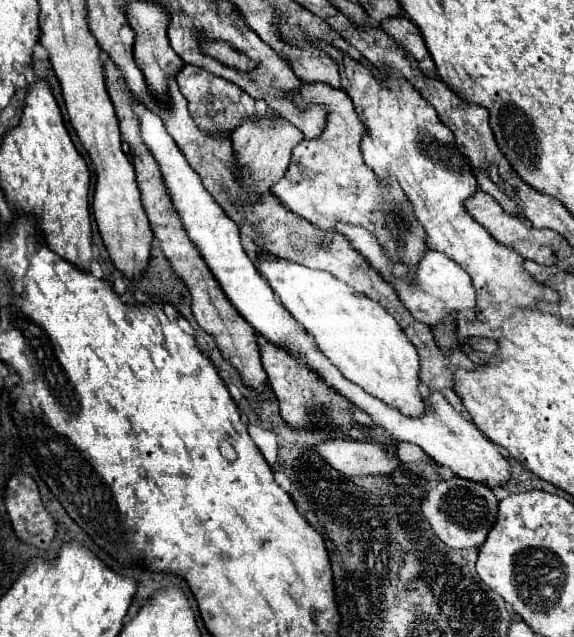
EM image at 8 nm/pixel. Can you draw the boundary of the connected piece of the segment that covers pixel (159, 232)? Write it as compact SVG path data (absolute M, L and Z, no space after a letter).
M110 58L106 60L104 70L106 70L108 94L114 102L116 116L120 120L122 138L130 144L130 150L134 150L132 162L134 162L134 168L136 168L138 186L140 186L140 192L142 192L142 204L144 204L144 210L150 218L152 232L154 232L156 240L160 242L162 252L170 260L174 272L186 282L186 286L192 294L192 312L194 312L194 318L200 324L200 328L216 338L216 344L218 344L224 360L228 360L234 368L238 368L244 384L254 386L258 390L258 386L266 386L268 378L266 378L266 372L264 372L262 362L260 362L256 332L234 308L230 308L230 302L226 302L226 296L218 290L218 284L214 282L214 278L210 278L210 270L206 270L204 262L198 258L198 250L194 250L194 246L190 246L186 232L182 232L182 224L178 222L178 214L174 214L174 210L170 210L170 198L166 198L166 188L162 186L162 178L158 178L158 166L154 166L154 158L150 158L150 152L142 146L142 138L138 134L138 122L134 122L134 114L130 114L130 102L126 102L126 94L122 94L122 90L128 90L128 88L126 88L126 84L114 86L114 78L120 76L120 70L110 62Z

